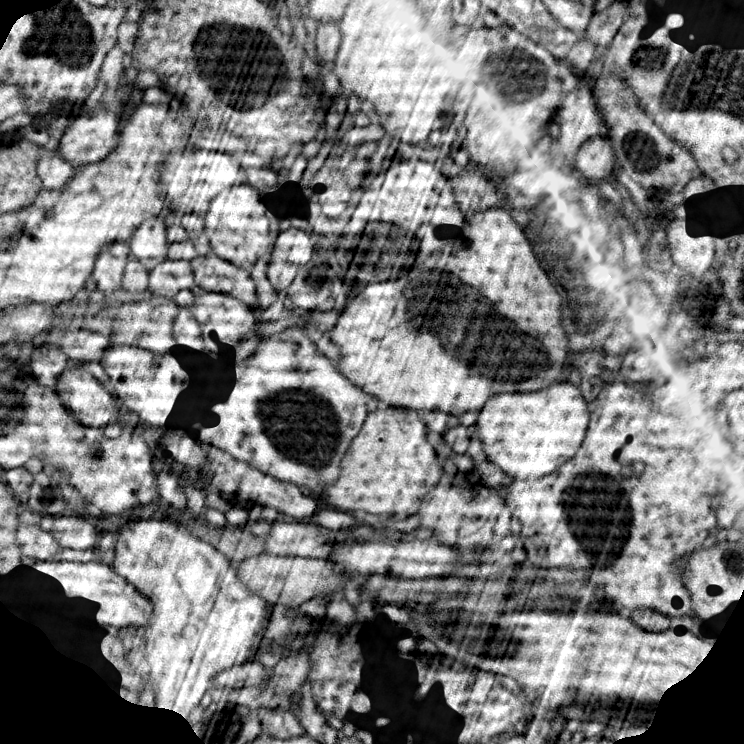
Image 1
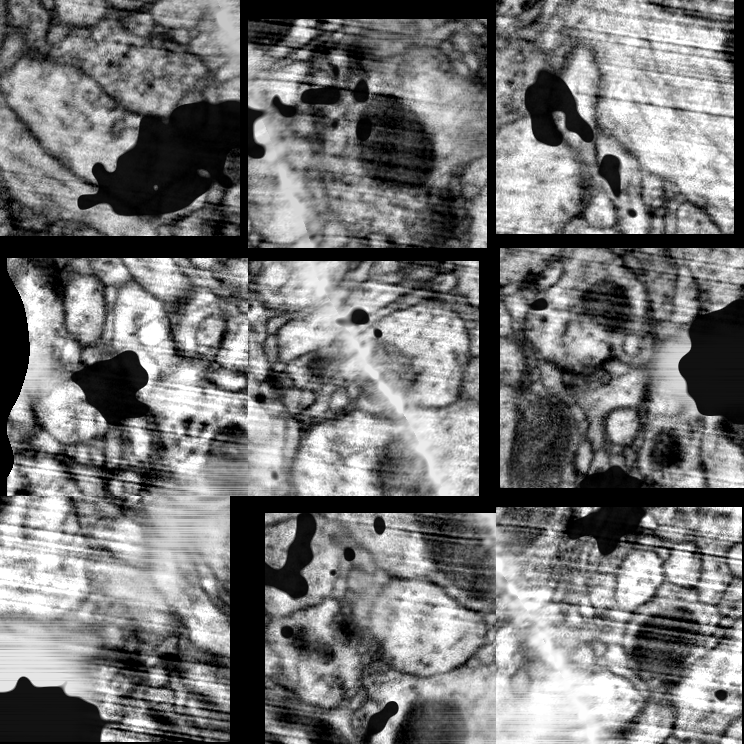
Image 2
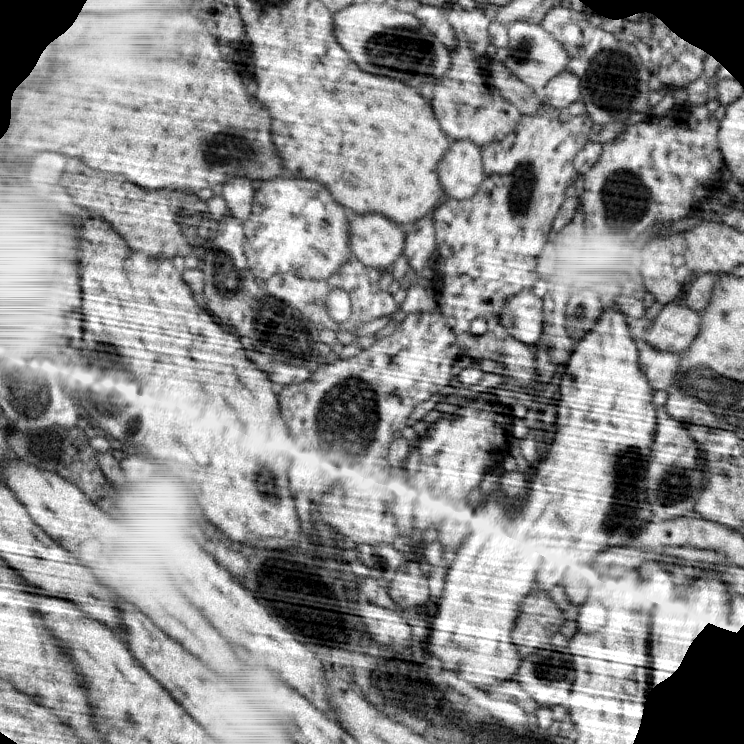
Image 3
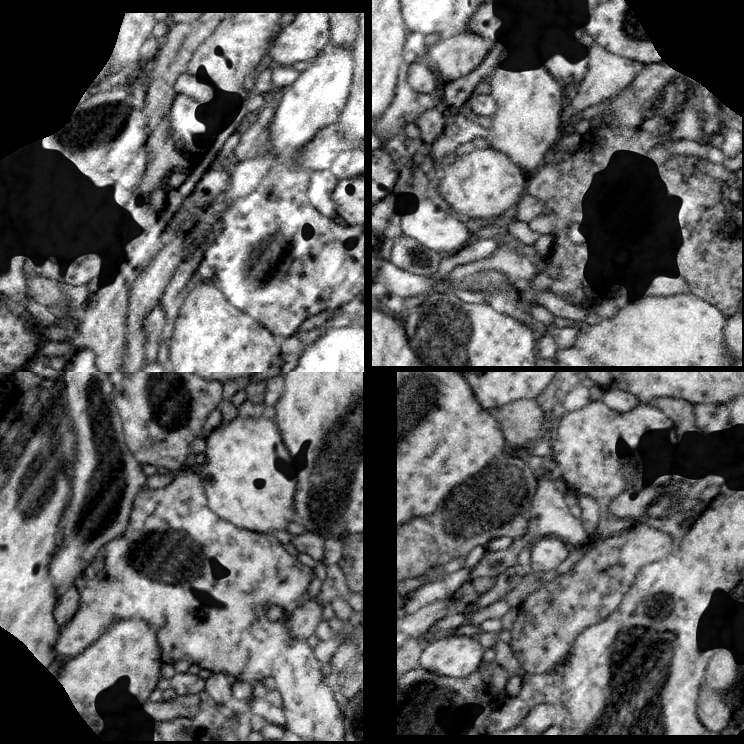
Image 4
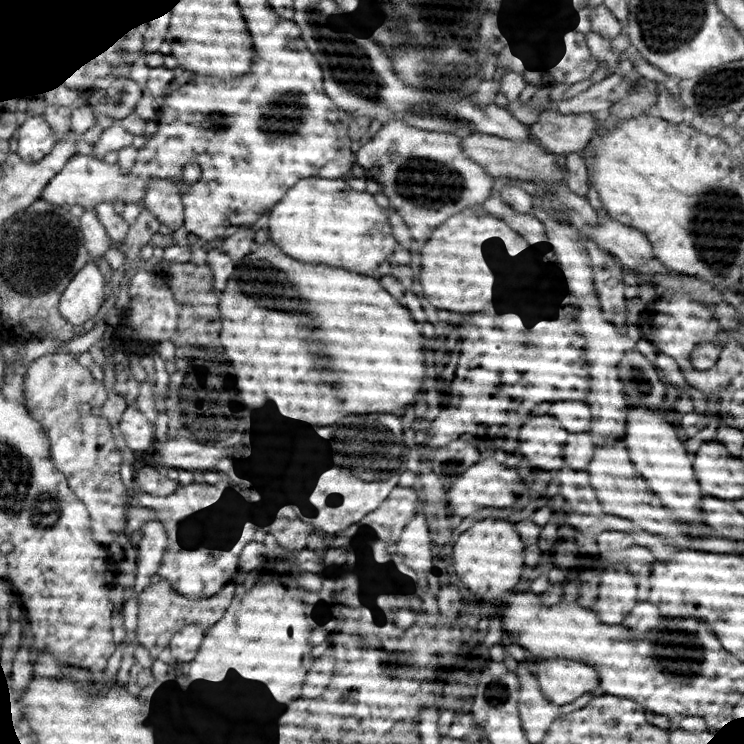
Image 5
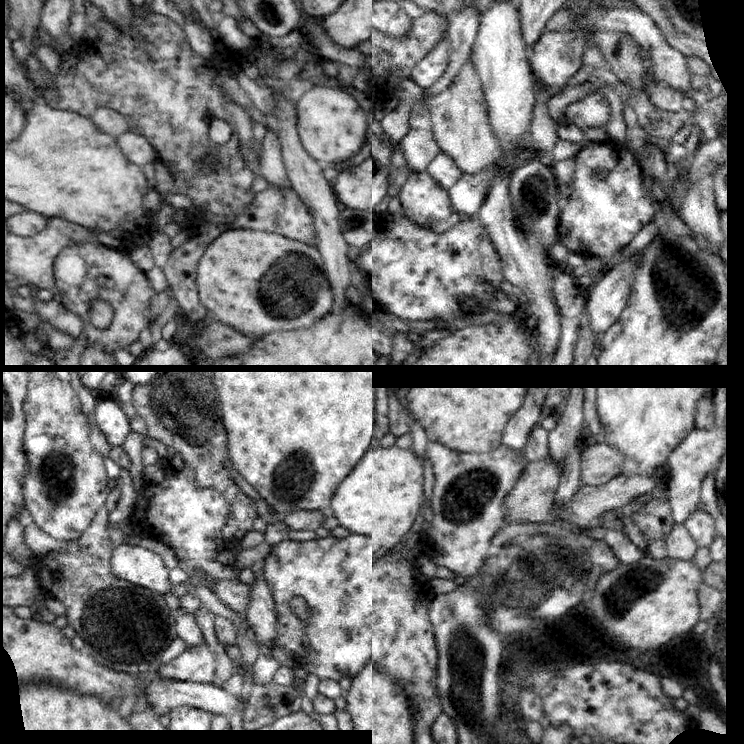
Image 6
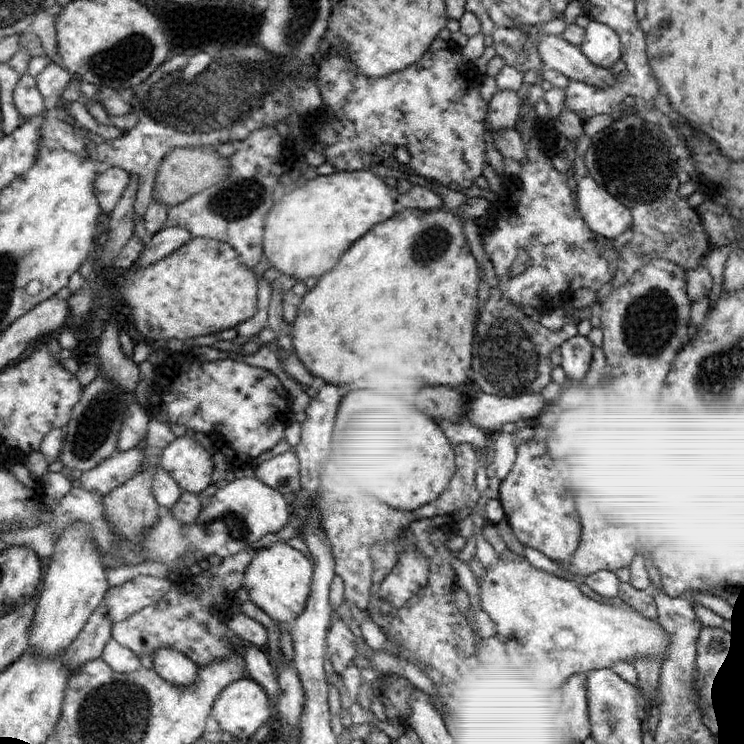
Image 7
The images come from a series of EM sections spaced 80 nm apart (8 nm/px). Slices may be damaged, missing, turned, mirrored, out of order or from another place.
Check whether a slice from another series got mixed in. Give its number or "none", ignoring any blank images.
3

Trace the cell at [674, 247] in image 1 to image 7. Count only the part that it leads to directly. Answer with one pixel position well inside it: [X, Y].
[601, 213]

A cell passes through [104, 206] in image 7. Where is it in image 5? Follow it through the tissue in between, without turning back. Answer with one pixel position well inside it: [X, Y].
[559, 134]

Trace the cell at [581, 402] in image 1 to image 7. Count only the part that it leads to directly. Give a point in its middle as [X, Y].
[306, 232]

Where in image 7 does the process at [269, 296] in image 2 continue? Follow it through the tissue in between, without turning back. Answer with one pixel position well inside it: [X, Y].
[278, 581]

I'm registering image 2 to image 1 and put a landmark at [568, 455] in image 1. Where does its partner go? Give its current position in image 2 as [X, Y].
[444, 669]

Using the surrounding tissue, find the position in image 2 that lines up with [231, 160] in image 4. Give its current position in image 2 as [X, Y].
[134, 429]

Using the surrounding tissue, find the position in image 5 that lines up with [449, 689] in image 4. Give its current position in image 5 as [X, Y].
[54, 282]

